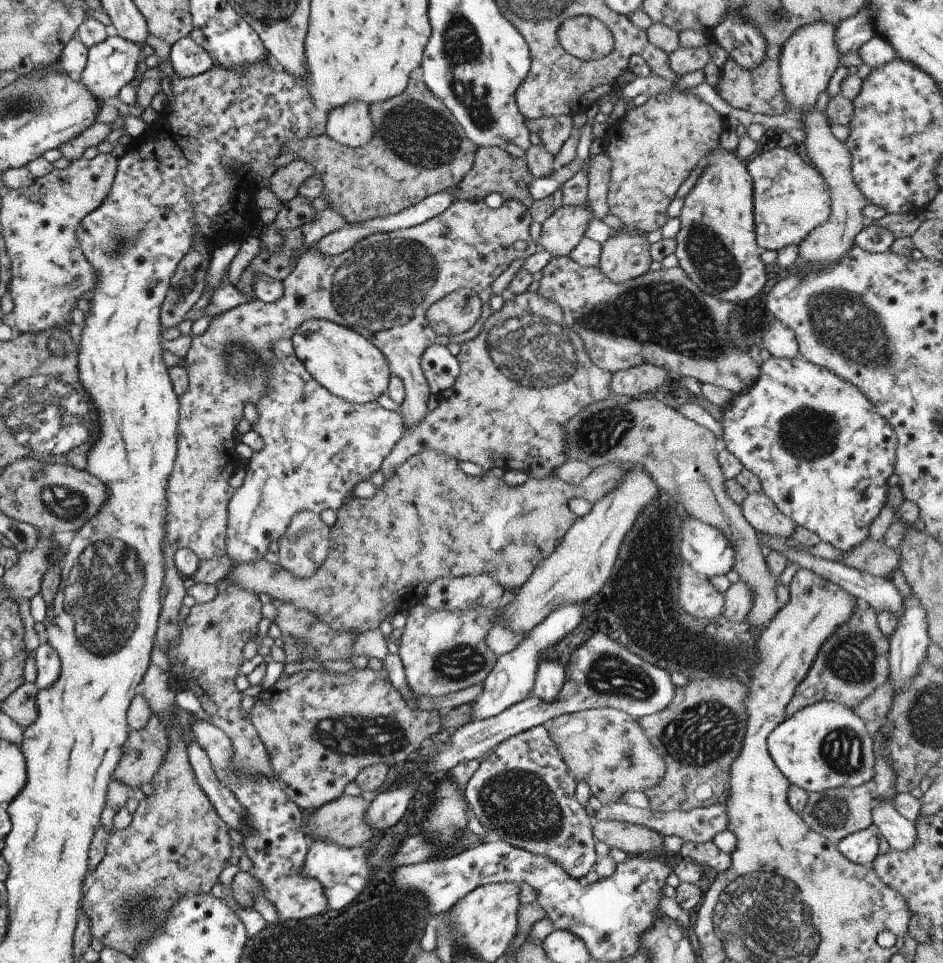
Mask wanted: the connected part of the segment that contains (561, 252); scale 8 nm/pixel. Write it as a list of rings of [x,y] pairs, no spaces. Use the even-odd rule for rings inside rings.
[[[589,204],[562,206],[553,211],[541,224],[539,244],[553,257],[567,257],[569,251],[585,236],[593,214]]]

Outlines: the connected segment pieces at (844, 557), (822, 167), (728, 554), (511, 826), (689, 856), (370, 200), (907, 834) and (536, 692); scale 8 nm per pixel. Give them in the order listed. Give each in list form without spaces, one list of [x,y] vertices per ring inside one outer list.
[[[865,539],[861,544],[841,551],[839,564],[866,572],[871,576],[889,578],[891,572],[898,570],[898,549],[887,548],[882,541]]]
[[[811,108],[805,114],[798,114],[797,118],[803,125],[805,133],[804,147],[806,156],[823,182],[827,184],[830,198],[830,212],[825,222],[815,226],[805,238],[798,244],[799,256],[797,260],[785,271],[786,274],[797,274],[801,268],[829,268],[839,262],[841,256],[854,244],[854,236],[865,226],[865,219],[861,210],[868,204],[867,200],[861,196],[857,186],[853,184],[851,178],[850,164],[851,156],[845,145],[835,139],[829,131],[829,124],[825,115],[816,108]]]
[[[690,516],[681,520],[679,531],[680,556],[691,571],[710,579],[733,568],[733,549],[720,530]]]
[[[537,725],[502,740],[489,751],[467,781],[464,798],[469,808],[472,808],[473,816],[486,831],[489,841],[501,839],[501,842],[507,842],[513,848],[547,856],[551,862],[561,866],[569,878],[579,880],[589,872],[589,868],[594,867],[597,856],[593,850],[596,842],[591,834],[593,820],[587,816],[584,806],[573,797],[575,784],[548,732],[542,725]]]
[[[712,840],[701,844],[695,844],[694,842],[683,843],[676,857],[693,861],[704,869],[713,868],[717,873],[727,870],[731,864],[730,855],[721,852]]]
[[[409,78],[401,94],[370,104],[369,116],[373,124],[373,136],[365,146],[352,149],[340,146],[323,134],[307,138],[291,138],[279,150],[280,154],[293,152],[297,160],[303,160],[313,168],[313,176],[323,183],[320,198],[327,202],[327,209],[340,214],[347,225],[397,214],[417,204],[426,196],[455,186],[471,170],[473,156],[478,147],[465,136],[453,114],[445,108],[445,104],[439,98],[435,98],[427,90],[422,80]]]
[[[874,798],[871,807],[872,825],[883,836],[889,850],[909,850],[915,844],[916,832],[912,822],[905,820],[895,808],[892,800]]]
[[[539,658],[531,696],[542,700],[555,700],[563,686],[564,668],[553,659]]]

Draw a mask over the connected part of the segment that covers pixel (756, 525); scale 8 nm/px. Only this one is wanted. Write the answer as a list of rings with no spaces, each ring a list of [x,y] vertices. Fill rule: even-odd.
[[[763,492],[746,493],[740,508],[745,520],[759,535],[787,539],[795,530],[795,522],[785,516]]]

